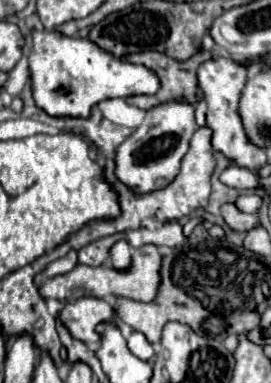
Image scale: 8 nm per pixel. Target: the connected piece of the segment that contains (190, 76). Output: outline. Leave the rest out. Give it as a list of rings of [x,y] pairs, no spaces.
[[[154,50],[122,56],[122,60],[126,60],[126,62],[148,66],[160,78],[160,90],[156,94],[132,96],[132,98],[126,98],[126,102],[132,106],[138,106],[142,110],[148,110],[148,108],[158,106],[158,104],[172,100],[172,98],[184,98],[186,102],[196,102],[198,100],[196,70],[208,58],[210,58],[210,52],[206,52],[206,50],[194,54],[186,62],[176,62],[176,60],[168,58],[166,54],[154,52]]]

